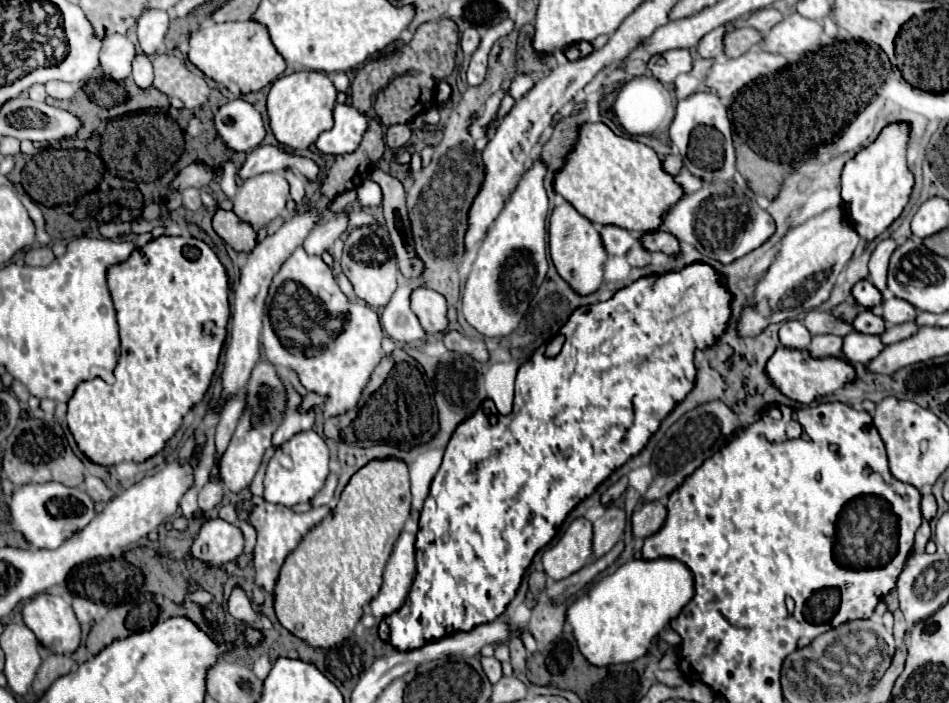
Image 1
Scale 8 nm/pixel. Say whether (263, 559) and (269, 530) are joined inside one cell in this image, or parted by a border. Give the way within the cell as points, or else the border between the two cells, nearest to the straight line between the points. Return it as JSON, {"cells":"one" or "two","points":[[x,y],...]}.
{"cells":"one","points":[[269,545]]}

